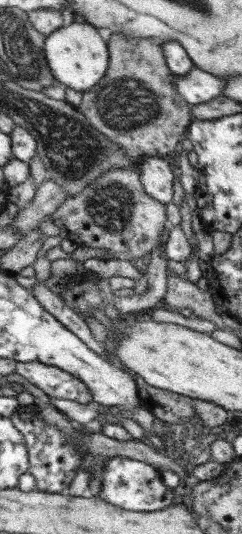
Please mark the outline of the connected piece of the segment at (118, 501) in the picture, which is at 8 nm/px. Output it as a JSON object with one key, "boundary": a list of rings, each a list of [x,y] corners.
{"boundary":[[[116,455],[102,464],[106,464],[106,467],[100,478],[103,481],[98,498],[102,498],[106,504],[127,511],[152,512],[162,510],[178,501],[178,490],[166,486],[160,471],[148,463]]]}

